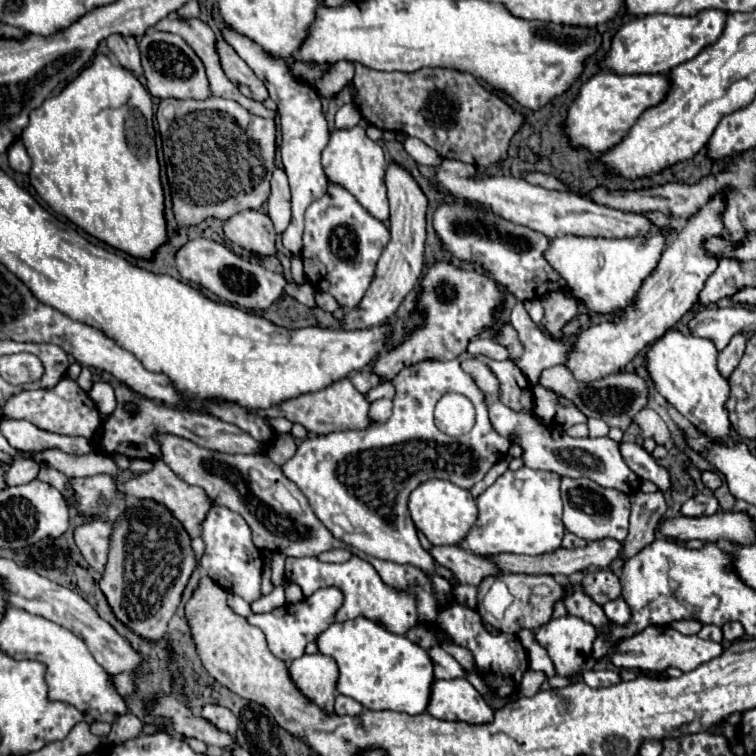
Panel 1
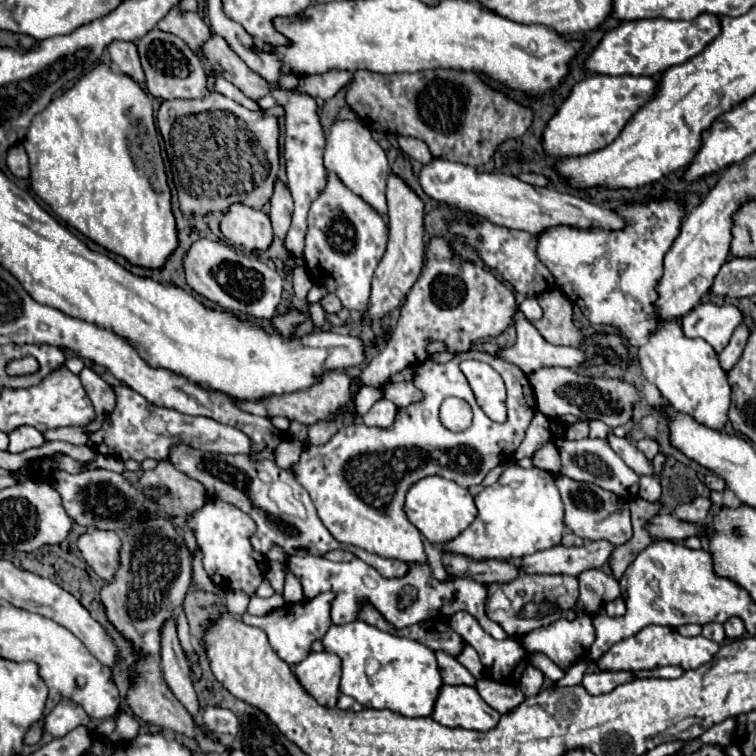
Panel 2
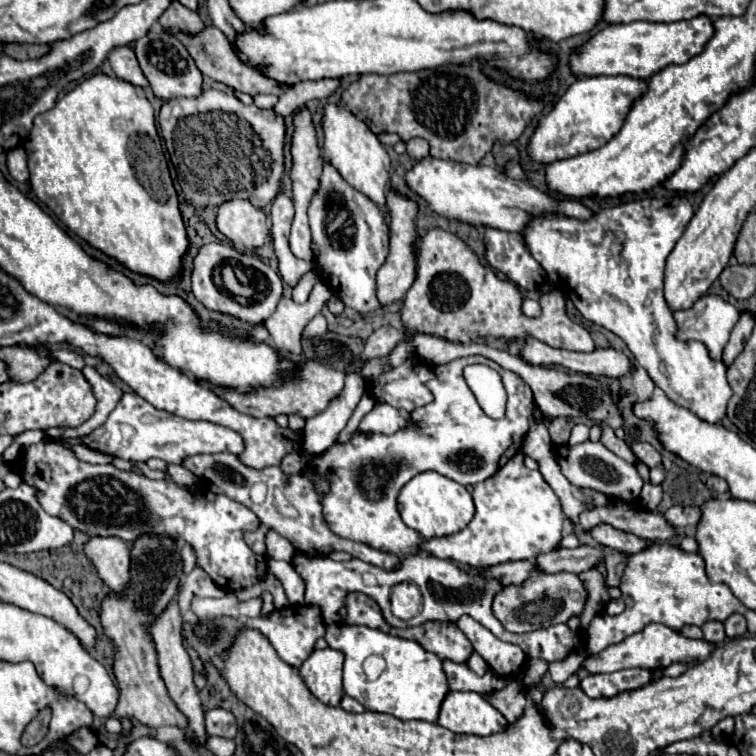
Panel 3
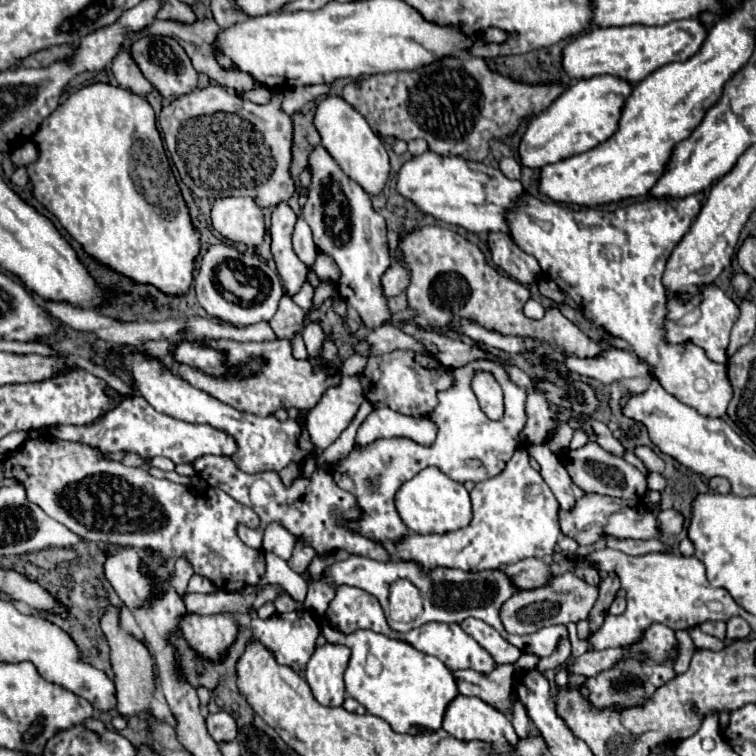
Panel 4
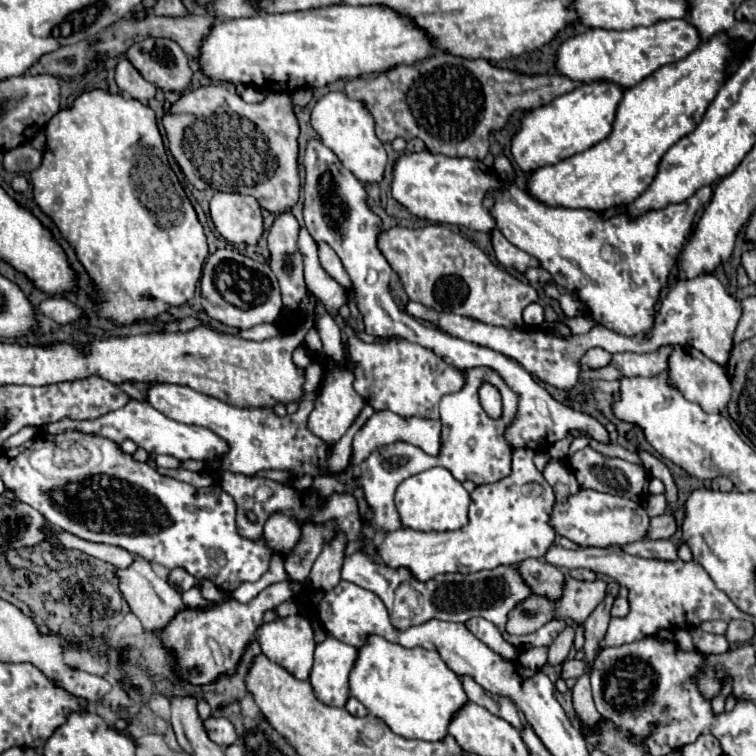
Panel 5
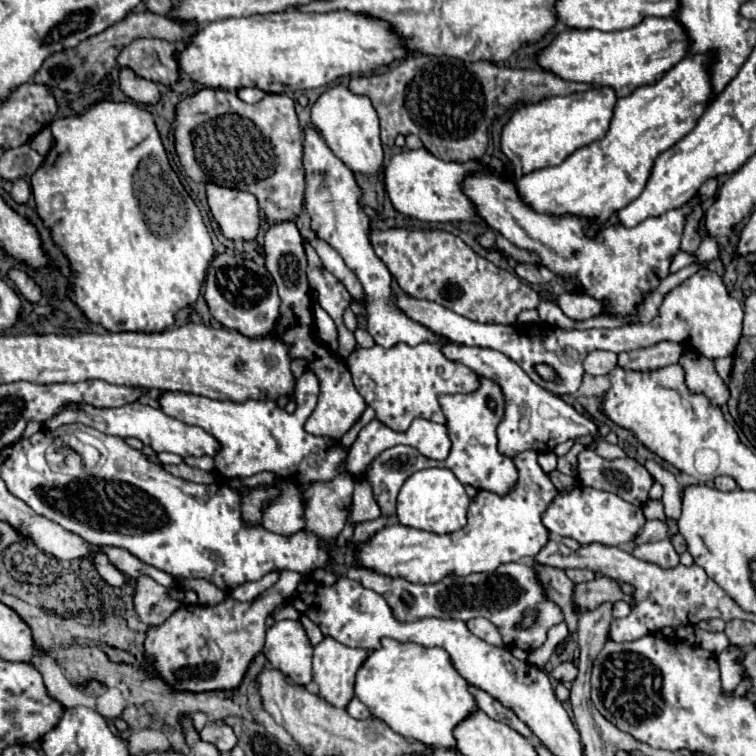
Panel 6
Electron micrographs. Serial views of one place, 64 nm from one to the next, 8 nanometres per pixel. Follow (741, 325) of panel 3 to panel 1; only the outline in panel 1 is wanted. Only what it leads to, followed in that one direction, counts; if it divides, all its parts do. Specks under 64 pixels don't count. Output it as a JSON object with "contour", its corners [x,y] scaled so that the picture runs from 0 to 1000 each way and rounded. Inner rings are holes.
{"contour":[[[974,442],[966,455],[950,468],[950,489],[958,500],[963,500],[968,495],[968,489],[976,484],[981,468],[984,468],[984,458],[987,458],[987,447],[981,442]]]}

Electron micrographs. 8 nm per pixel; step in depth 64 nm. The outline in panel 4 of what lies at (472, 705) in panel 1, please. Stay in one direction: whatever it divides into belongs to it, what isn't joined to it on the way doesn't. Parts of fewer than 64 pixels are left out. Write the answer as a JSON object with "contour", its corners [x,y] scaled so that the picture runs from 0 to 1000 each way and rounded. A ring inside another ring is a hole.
{"contour":[[[606,918],[590,937],[587,944],[587,955],[585,963],[590,968],[595,968],[598,974],[603,974],[606,979],[646,979],[659,997],[672,997],[680,992],[680,984],[685,979],[675,952],[669,944],[664,944],[661,939],[656,939],[653,934],[643,931],[640,926],[630,923],[630,921],[611,921]]]}

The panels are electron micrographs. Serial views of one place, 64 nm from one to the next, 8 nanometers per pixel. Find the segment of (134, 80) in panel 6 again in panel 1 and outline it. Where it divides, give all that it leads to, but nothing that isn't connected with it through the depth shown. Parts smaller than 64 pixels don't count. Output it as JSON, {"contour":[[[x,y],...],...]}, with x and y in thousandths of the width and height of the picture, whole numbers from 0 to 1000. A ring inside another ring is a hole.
{"contour":[[[148,45],[140,50],[143,63],[153,82],[169,93],[175,93],[180,101],[188,101],[188,87],[185,87],[185,66],[180,58],[180,50],[175,48],[161,48],[161,45]]]}

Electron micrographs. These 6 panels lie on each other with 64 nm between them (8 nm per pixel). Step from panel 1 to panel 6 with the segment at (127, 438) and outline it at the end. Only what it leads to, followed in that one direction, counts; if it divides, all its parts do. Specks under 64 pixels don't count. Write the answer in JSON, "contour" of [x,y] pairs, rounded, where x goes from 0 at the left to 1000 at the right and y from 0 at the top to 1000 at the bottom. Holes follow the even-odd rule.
{"contour":[[[172,532],[167,537],[140,540],[140,542],[132,542],[132,540],[85,540],[85,545],[79,545],[79,550],[63,556],[63,561],[58,561],[58,566],[74,569],[85,561],[98,561],[98,558],[127,566],[135,574],[143,574],[143,577],[183,579],[185,585],[190,585],[190,590],[198,590],[204,598],[228,598],[228,601],[235,601],[241,606],[246,606],[246,603],[280,603],[283,606],[291,595],[291,585],[280,574],[275,574],[272,569],[267,569],[262,563],[243,561],[233,553],[220,550],[209,540],[190,537],[185,532]]]}

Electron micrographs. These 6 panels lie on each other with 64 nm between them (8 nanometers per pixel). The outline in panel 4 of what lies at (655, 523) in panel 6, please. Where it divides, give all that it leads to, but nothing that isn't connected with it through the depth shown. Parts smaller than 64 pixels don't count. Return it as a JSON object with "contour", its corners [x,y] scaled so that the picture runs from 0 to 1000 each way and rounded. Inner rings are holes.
{"contour":[[[876,675],[870,680],[876,706],[897,706],[905,701],[905,683],[897,675]]]}

